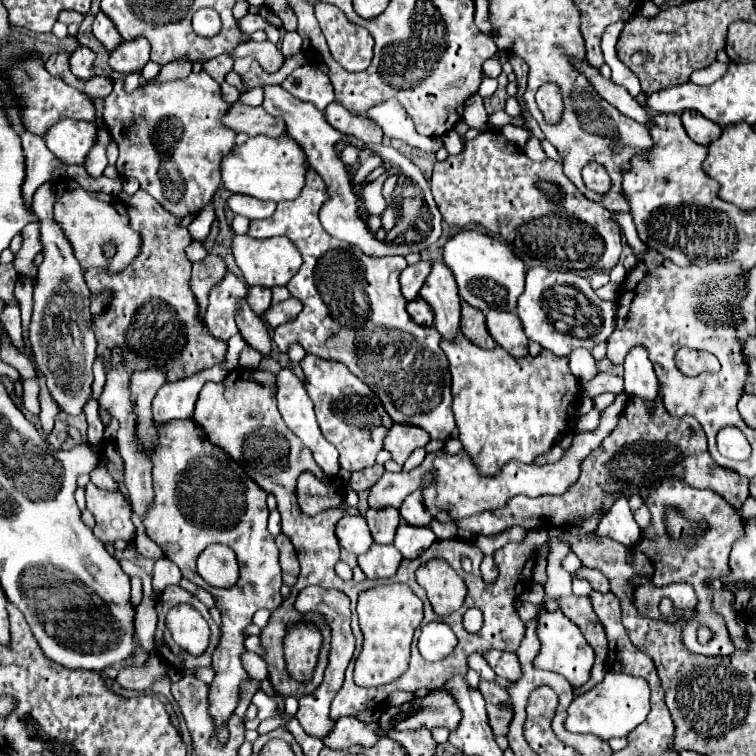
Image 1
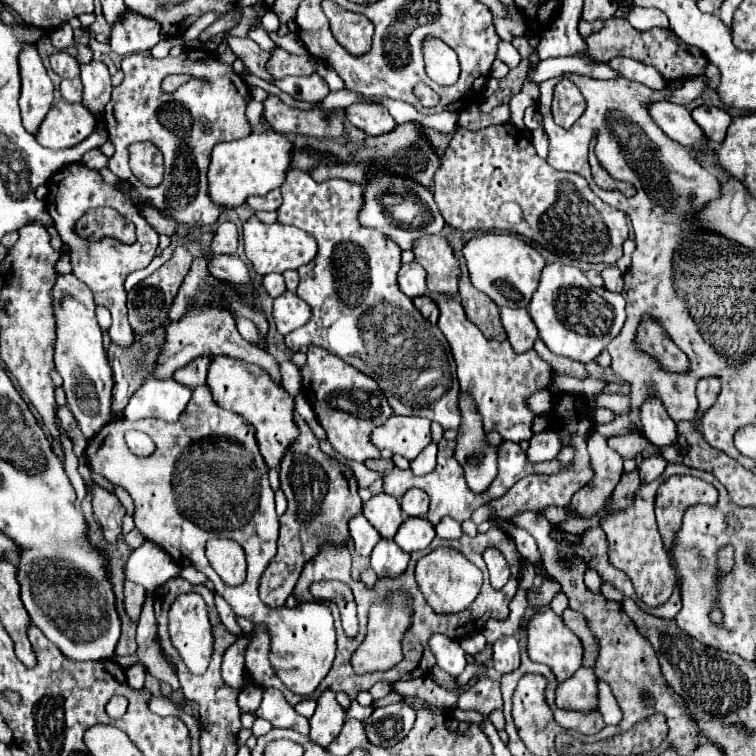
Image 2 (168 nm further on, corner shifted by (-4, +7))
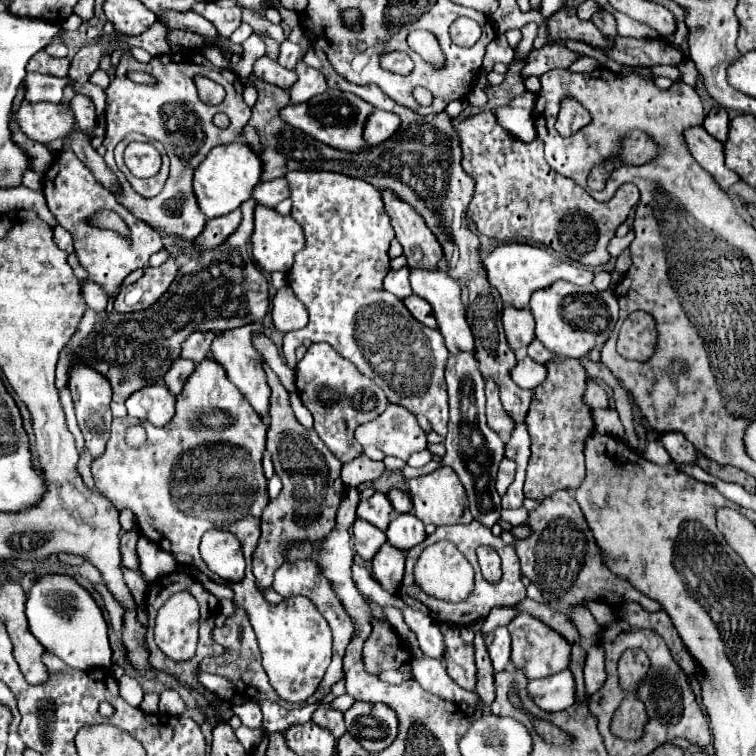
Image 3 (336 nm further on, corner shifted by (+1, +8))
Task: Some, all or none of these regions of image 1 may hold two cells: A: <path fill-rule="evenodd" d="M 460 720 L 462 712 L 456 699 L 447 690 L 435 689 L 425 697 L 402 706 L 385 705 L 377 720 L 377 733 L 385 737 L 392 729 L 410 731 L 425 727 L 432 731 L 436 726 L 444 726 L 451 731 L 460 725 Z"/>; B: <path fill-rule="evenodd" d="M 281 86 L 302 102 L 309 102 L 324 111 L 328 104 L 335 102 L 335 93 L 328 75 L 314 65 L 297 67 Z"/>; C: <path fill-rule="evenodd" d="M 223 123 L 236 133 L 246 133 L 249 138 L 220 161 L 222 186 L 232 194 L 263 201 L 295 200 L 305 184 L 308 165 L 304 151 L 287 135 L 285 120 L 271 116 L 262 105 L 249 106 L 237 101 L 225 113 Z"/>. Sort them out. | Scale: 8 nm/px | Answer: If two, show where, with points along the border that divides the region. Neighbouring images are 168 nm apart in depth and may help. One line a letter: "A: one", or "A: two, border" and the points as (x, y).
A: one
B: one
C: two, border (286, 135), (282, 134), (273, 137), (258, 134), (249, 137)

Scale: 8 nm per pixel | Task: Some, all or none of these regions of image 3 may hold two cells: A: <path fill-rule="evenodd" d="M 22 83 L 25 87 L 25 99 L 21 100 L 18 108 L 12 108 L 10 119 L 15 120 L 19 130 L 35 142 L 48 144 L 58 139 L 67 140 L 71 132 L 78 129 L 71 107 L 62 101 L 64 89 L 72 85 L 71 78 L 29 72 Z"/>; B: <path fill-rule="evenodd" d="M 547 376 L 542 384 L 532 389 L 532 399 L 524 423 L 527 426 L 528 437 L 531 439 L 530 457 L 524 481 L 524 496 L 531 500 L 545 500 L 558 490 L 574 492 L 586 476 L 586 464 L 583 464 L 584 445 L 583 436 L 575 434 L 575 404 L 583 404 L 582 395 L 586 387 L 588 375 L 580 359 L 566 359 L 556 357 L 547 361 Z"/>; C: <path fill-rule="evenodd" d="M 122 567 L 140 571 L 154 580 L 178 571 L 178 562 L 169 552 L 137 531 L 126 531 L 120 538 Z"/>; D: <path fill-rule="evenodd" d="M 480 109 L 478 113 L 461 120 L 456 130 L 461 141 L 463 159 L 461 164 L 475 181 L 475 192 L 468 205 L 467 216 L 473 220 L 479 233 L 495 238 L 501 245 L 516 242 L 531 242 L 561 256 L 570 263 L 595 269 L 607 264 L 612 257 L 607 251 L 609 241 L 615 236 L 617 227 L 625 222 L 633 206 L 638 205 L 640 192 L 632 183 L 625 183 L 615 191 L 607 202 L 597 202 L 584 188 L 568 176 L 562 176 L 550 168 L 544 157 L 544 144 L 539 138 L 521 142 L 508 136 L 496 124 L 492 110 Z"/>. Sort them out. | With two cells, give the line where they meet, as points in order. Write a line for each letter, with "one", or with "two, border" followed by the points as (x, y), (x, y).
A: two, border (25, 99), (31, 101), (53, 101), (55, 103), (61, 101)
B: one
C: two, border (140, 534), (135, 544), (139, 570)
D: one

